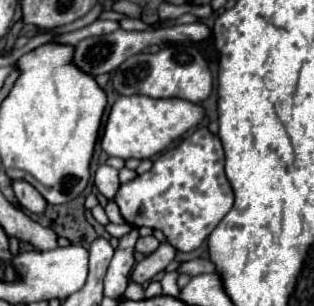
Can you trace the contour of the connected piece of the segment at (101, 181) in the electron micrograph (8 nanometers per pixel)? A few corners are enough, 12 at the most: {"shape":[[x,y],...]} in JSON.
{"shape":[[99,165],[93,181],[103,195],[119,189],[117,169]]}

